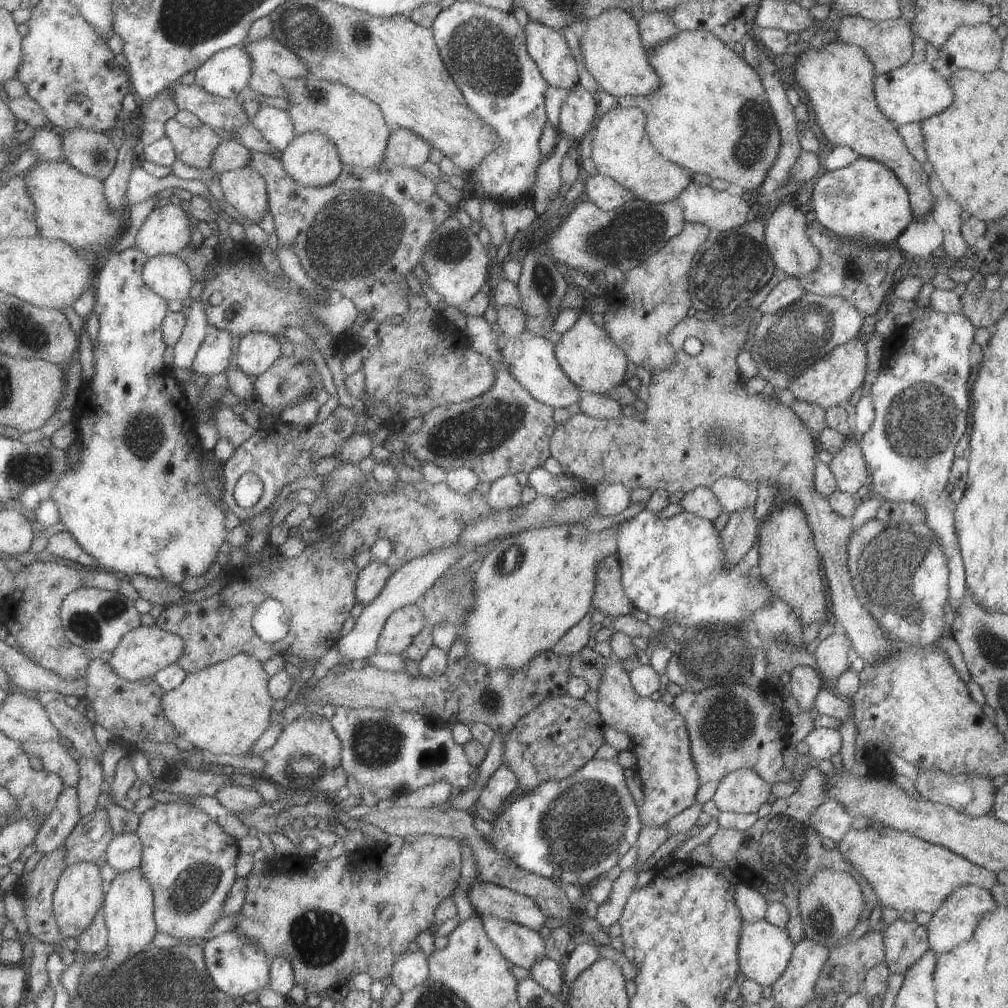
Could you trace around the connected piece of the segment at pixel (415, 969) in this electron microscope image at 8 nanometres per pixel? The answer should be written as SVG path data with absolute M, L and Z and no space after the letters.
M420 950L416 953L407 951L405 954L400 955L394 962L391 975L393 985L395 985L403 994L412 990L412 988L415 988L416 986L424 984L430 975L430 968L426 954Z

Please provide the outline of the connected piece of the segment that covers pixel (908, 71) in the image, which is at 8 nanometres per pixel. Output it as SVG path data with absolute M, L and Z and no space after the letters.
M928 61L919 64L908 62L896 70L874 78L874 94L880 112L896 126L908 123L920 123L934 114L940 114L954 102L954 91L947 79L936 74Z

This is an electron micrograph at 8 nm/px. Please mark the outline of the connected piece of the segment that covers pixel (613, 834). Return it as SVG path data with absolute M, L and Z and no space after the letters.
M616 759L590 760L572 777L544 782L538 789L520 796L512 806L504 809L492 825L493 836L486 839L487 842L523 870L572 885L586 885L606 876L630 848L637 845L640 826L643 826L641 820L630 820L628 810L634 812L635 801L627 786L625 770Z

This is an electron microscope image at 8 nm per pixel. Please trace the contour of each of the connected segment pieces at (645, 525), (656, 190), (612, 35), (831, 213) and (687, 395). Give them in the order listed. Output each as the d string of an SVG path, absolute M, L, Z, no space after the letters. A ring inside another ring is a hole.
M645 509L634 518L620 522L616 556L621 565L623 590L632 605L650 617L658 617L684 629L699 625L734 627L745 622L753 625L751 617L770 605L775 596L759 573L751 577L748 567L742 563L731 565L726 560L721 534L712 521L687 511L663 520L653 511Z
M617 104L599 118L593 134L592 154L601 175L612 177L620 186L634 192L636 199L650 204L662 204L676 196L693 180L693 173L667 158L662 158L648 138L646 114L636 107L621 107Z
M619 8L604 9L597 18L584 18L582 23L586 23L587 28L580 41L580 50L584 56L581 67L588 70L600 88L616 99L648 96L660 88L660 76L650 66L638 23L629 12Z
M859 156L848 166L824 172L811 194L813 212L824 229L858 240L866 247L894 246L896 239L915 219L908 190L890 168L871 158Z
M687 316L684 320L682 320L682 322L676 324L676 326L670 330L670 334L668 334L668 342L671 342L672 348L676 350L676 362L674 362L672 366L664 368L664 370L652 370L650 383L648 385L649 398L647 410L640 413L636 412L629 417L623 415L620 418L612 420L594 418L584 414L583 412L574 411L571 418L565 424L557 424L556 431L551 435L549 443L551 456L560 463L564 475L580 477L584 484L588 485L592 485L593 483L598 484L600 482L621 482L630 492L638 489L639 487L643 487L648 488L652 492L660 490L660 488L664 488L664 490L667 490L670 494L674 492L688 493L699 487L711 488L714 482L717 482L723 477L741 479L754 485L757 484L756 482L759 480L770 481L770 478L776 478L776 480L780 483L778 499L793 499L795 502L800 504L803 512L805 513L808 525L810 526L815 539L816 549L821 557L821 565L824 567L824 574L826 574L826 578L828 579L830 598L832 599L832 604L834 605L832 606L832 612L836 616L838 629L843 631L849 637L849 640L853 645L853 657L861 657L866 662L866 665L876 664L876 662L884 662L884 658L892 658L892 656L890 656L890 652L895 649L893 647L893 642L884 634L884 631L880 628L878 621L874 620L874 618L870 616L870 612L868 612L868 610L866 610L866 608L860 603L854 587L854 582L849 574L848 548L851 535L853 534L852 520L848 517L839 516L831 508L830 502L828 502L825 497L822 497L815 490L815 462L817 460L816 452L819 445L818 439L815 436L812 436L810 430L804 425L804 422L796 416L796 413L792 410L792 408L782 403L778 398L776 398L776 396L774 396L774 394L768 394L767 391L765 391L752 395L748 394L748 392L744 389L745 383L741 381L742 379L739 376L736 358L738 358L738 354L740 350L742 350L744 342L750 338L752 331L751 327L751 318L746 318L742 320L742 322L738 322L738 324L727 325L719 322L718 319L702 321L696 319L695 316ZM691 336L695 336L703 344L702 351L696 356L688 355L682 347L684 346L686 338L690 338Z

